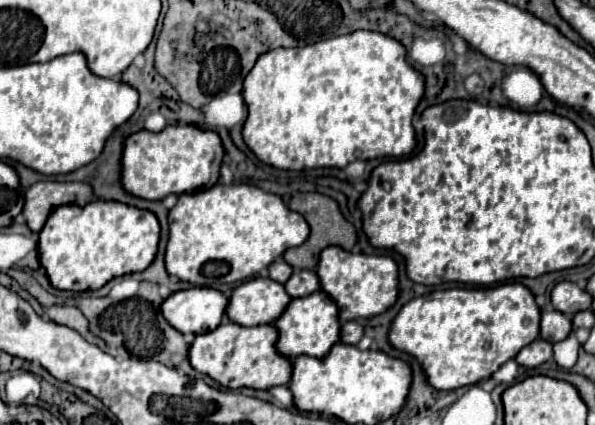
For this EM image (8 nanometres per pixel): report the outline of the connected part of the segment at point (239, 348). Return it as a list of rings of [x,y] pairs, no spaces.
[[[223,320],[215,330],[197,334],[189,346],[189,364],[201,372],[211,376],[215,382],[227,388],[257,388],[269,390],[279,384],[287,384],[291,378],[291,360],[285,356],[277,356],[273,352],[273,324],[261,326],[239,326],[229,320]]]

